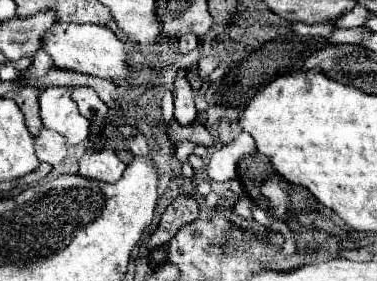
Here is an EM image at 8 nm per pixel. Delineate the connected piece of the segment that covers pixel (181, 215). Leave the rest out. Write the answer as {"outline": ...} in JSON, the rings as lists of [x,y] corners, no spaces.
{"outline":[[[181,194],[177,196],[169,206],[167,210],[163,212],[161,216],[161,222],[159,226],[155,228],[155,232],[151,234],[149,238],[149,248],[157,248],[161,244],[167,244],[173,234],[177,234],[177,230],[193,220],[197,220],[201,214],[201,208],[199,208],[199,202],[195,196],[191,194]]]}

